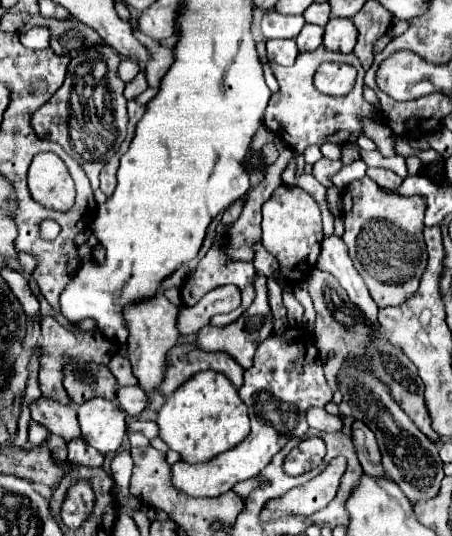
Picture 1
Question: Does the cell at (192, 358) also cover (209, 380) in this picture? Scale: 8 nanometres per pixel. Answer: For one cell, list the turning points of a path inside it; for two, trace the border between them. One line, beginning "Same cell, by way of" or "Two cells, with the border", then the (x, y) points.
Two cells, with the border (166, 398), (173, 395), (174, 391), (177, 391), (194, 375), (208, 369), (223, 373), (238, 390)

